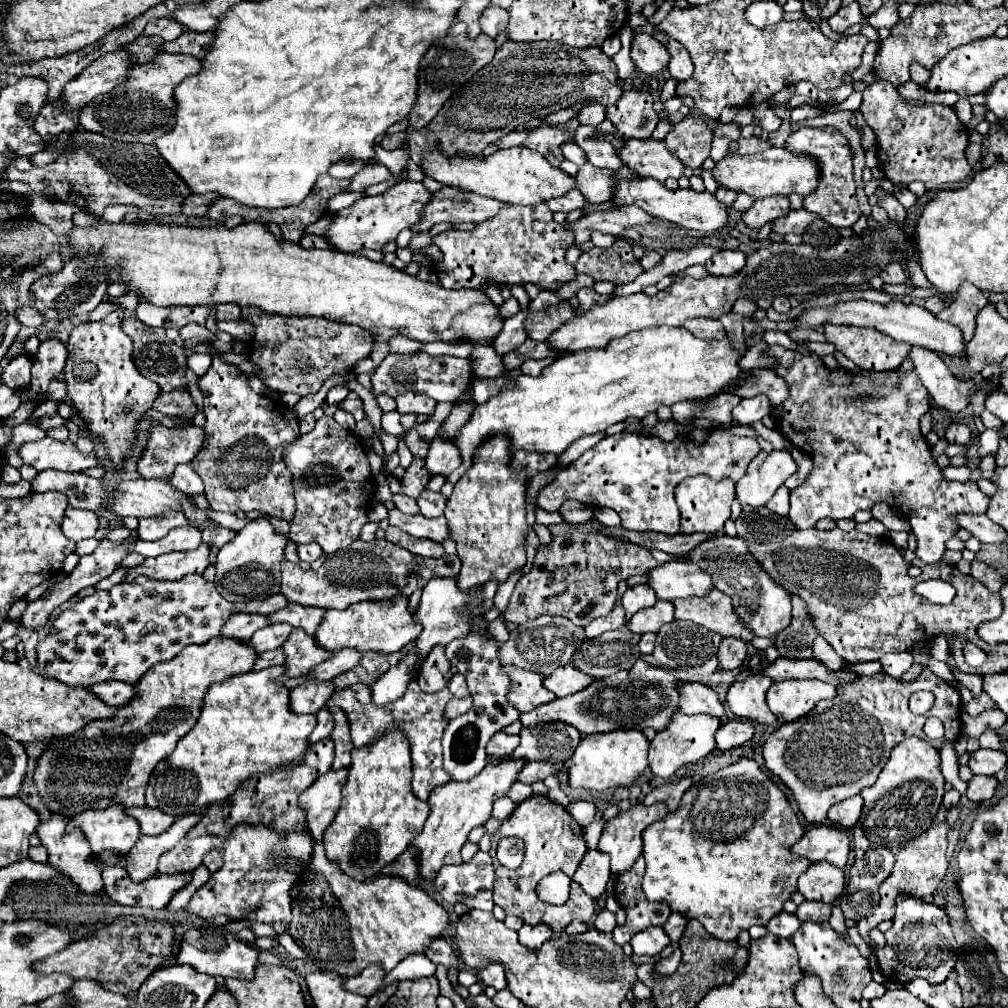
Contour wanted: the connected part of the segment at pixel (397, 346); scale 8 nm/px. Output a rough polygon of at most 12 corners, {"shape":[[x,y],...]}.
{"shape":[[396,336],[388,342],[390,352],[410,354],[418,352],[420,344]]}

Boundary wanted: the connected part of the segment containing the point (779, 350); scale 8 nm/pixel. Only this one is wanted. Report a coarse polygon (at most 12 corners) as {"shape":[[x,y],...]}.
{"shape":[[770,346],[790,388],[776,428],[814,460],[790,520],[886,502],[922,562],[976,482],[944,480],[914,372],[884,386]]}

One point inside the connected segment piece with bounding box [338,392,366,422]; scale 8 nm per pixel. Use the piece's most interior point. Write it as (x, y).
(353, 403)

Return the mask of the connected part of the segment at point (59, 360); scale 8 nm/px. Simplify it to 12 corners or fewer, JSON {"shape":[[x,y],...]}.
{"shape":[[56,340],[40,342],[30,390],[48,392],[62,372],[68,350]]}

